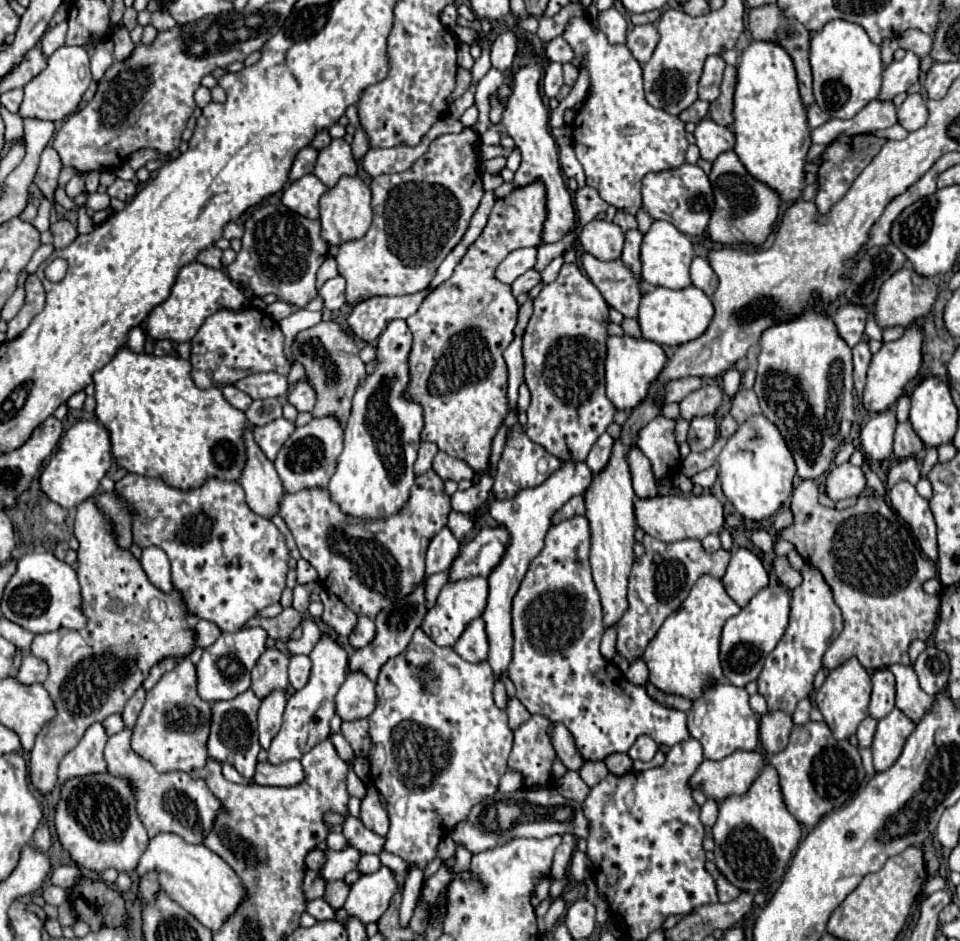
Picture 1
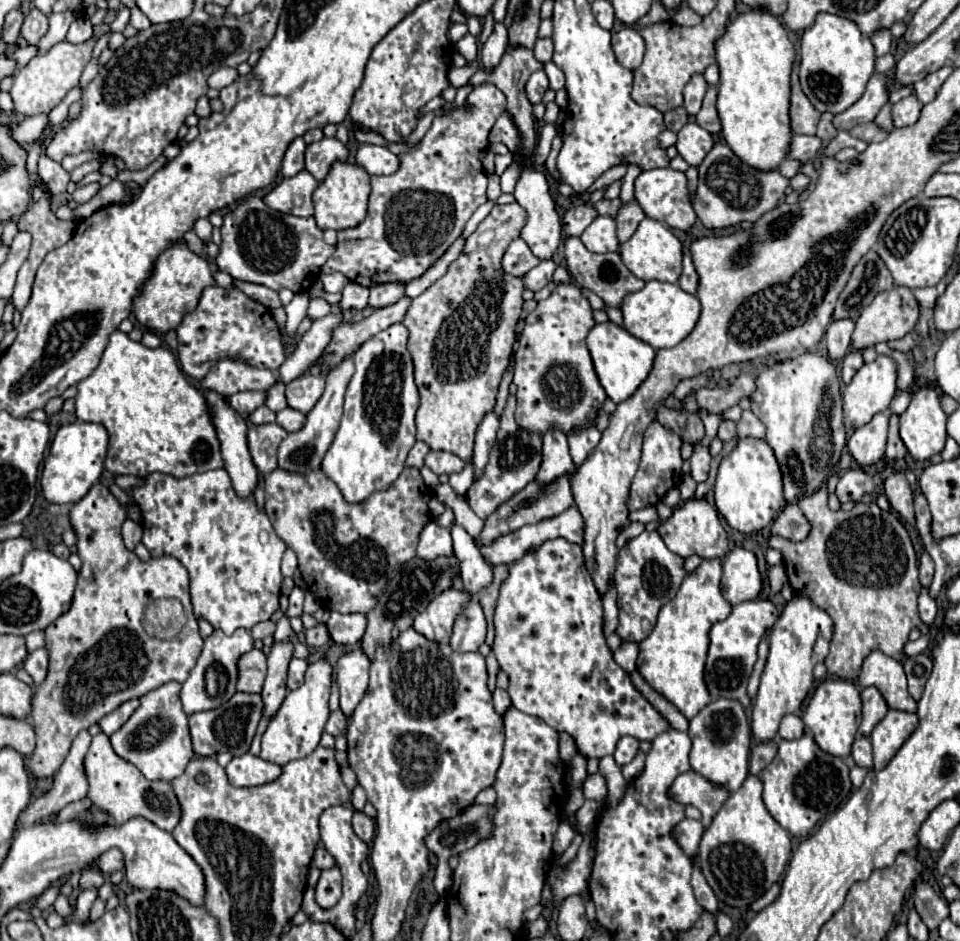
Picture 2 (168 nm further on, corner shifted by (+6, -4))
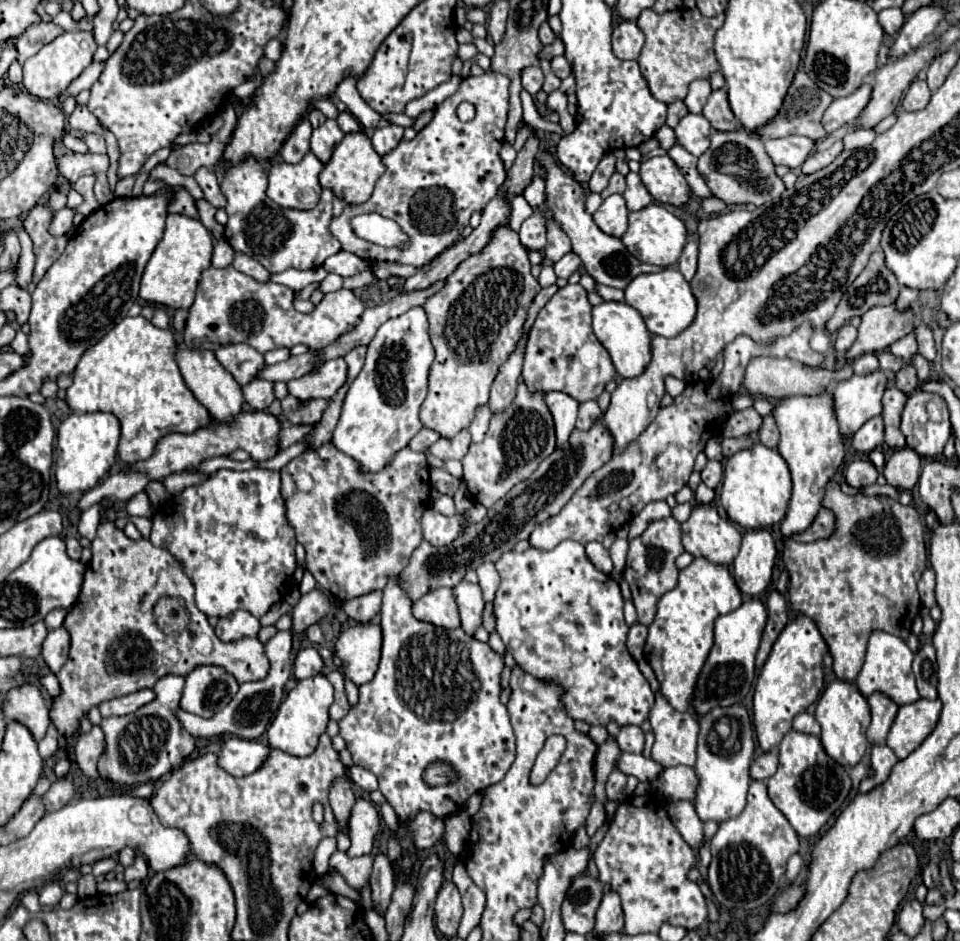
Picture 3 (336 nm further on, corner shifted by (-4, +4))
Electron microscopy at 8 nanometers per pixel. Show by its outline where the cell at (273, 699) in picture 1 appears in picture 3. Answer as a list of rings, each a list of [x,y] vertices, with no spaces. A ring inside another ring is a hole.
[[[318,587],[302,595],[298,605],[292,609],[292,633],[302,635],[310,625],[326,617],[330,609],[332,609],[330,597],[324,591],[320,591]]]

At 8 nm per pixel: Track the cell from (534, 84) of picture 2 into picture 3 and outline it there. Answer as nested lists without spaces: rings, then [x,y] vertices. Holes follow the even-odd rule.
[[[524,67],[522,69],[522,87],[534,97],[542,89],[544,73],[540,67]]]

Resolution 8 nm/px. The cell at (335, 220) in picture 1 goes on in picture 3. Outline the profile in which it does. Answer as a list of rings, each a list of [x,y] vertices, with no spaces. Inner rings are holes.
[[[364,131],[346,133],[340,145],[334,149],[330,161],[324,165],[320,173],[320,185],[334,191],[334,195],[342,197],[346,203],[364,203],[370,199],[376,181],[386,171],[382,157],[374,151],[368,135]]]

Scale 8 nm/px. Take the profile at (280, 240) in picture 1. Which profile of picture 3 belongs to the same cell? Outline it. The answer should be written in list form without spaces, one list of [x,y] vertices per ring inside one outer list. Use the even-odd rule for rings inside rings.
[[[248,157],[226,169],[220,191],[228,201],[228,223],[224,227],[224,237],[232,249],[250,255],[270,273],[280,273],[286,269],[316,269],[326,261],[326,257],[342,249],[328,227],[332,219],[334,199],[334,193],[330,189],[322,189],[320,201],[314,209],[296,211],[278,207],[272,199],[268,199],[266,187],[266,169],[254,157]]]

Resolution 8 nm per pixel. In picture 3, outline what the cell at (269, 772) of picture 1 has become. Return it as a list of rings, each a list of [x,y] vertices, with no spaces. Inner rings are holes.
[[[230,737],[218,751],[218,767],[234,777],[244,777],[254,773],[266,761],[268,751],[270,749],[260,741]]]

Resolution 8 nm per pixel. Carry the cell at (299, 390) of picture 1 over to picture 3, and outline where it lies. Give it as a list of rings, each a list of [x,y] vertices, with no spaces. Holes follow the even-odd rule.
[[[344,357],[326,361],[318,373],[304,375],[300,379],[292,379],[286,383],[288,393],[296,399],[318,399],[318,397],[334,397],[336,391],[346,383],[348,367]]]

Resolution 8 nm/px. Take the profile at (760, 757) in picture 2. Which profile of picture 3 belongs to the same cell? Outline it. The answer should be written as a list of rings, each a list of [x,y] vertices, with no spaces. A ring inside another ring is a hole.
[[[770,751],[770,753],[762,753],[752,765],[750,765],[750,777],[764,781],[768,777],[772,777],[778,769],[778,753]]]

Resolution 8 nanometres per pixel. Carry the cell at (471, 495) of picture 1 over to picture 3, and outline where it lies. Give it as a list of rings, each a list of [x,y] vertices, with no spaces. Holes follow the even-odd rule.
[[[524,331],[520,341],[516,343],[516,349],[510,353],[510,359],[506,359],[506,363],[502,363],[502,367],[498,369],[498,375],[492,383],[492,393],[490,393],[490,407],[494,413],[504,411],[514,399],[516,383],[518,383],[522,363],[524,363],[526,343],[528,343],[528,333]]]

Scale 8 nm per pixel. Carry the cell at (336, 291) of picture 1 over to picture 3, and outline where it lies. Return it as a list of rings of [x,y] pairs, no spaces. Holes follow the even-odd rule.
[[[338,251],[330,259],[326,259],[326,263],[322,267],[328,273],[338,273],[342,277],[350,277],[350,275],[356,275],[356,273],[368,269],[368,263],[364,259],[358,259],[358,255],[350,255],[348,251]]]

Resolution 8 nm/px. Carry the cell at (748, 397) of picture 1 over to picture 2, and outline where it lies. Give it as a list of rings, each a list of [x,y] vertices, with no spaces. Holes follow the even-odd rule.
[[[742,411],[740,421],[736,423],[736,435],[738,437],[764,437],[764,425],[760,423],[760,419],[752,413],[752,411]]]

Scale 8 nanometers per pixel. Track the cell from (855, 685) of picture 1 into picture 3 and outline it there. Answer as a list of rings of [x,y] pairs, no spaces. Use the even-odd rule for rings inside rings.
[[[846,681],[830,683],[816,703],[816,719],[818,719],[818,713],[820,713],[820,725],[822,725],[820,743],[822,743],[824,751],[836,763],[842,763],[842,767],[846,767],[846,769],[858,765],[868,747],[866,729],[870,725],[870,709],[868,709],[866,699],[856,689],[856,685],[846,683]]]

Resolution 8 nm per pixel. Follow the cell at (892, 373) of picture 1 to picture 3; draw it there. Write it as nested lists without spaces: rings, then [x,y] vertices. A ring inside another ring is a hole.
[[[878,369],[864,377],[852,375],[848,381],[838,383],[834,389],[830,389],[830,393],[834,395],[834,415],[838,419],[838,429],[842,431],[844,437],[852,437],[868,419],[882,413],[880,399],[886,391],[886,385],[888,385],[888,377]]]

